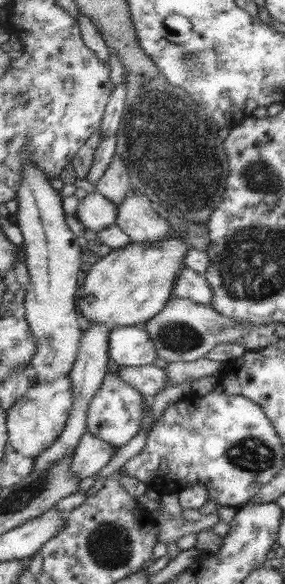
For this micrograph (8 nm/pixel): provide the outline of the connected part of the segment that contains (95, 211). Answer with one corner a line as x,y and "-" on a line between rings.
95,190
81,199
76,217
86,228
97,233
107,226
114,225
118,214
117,204

